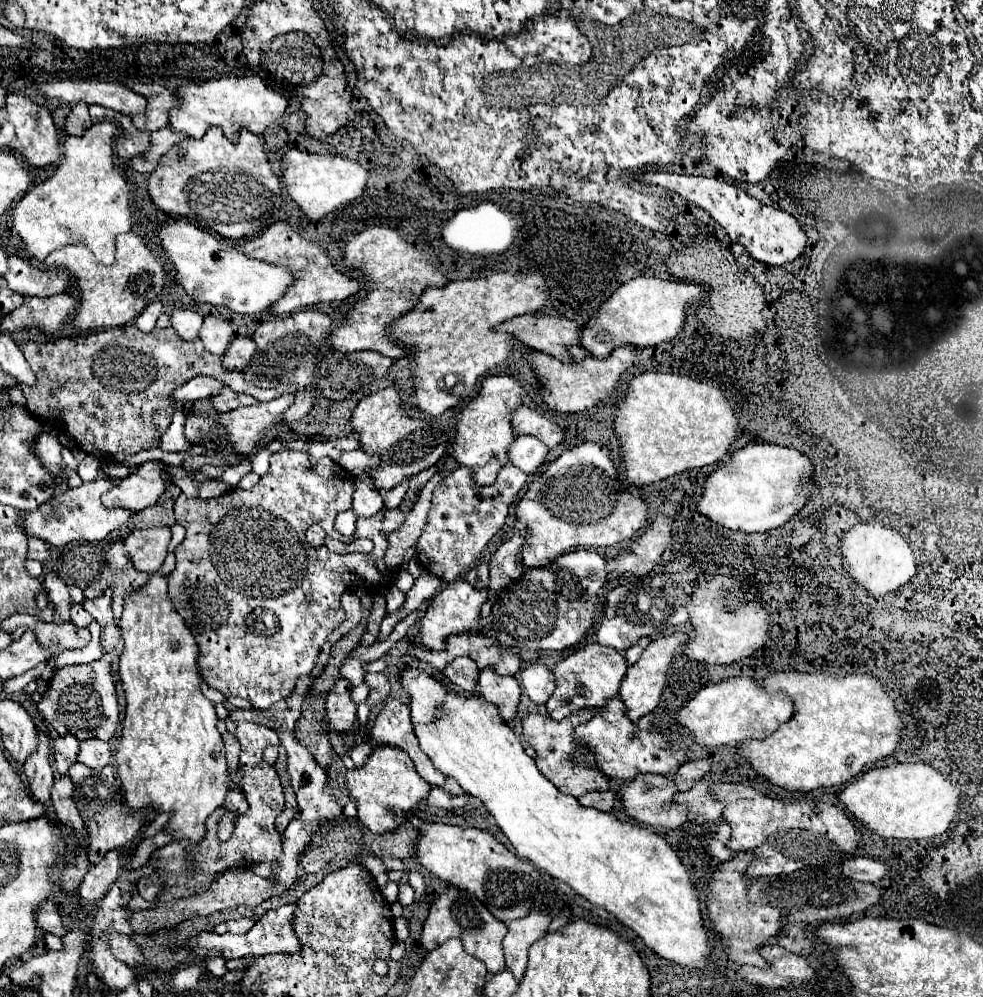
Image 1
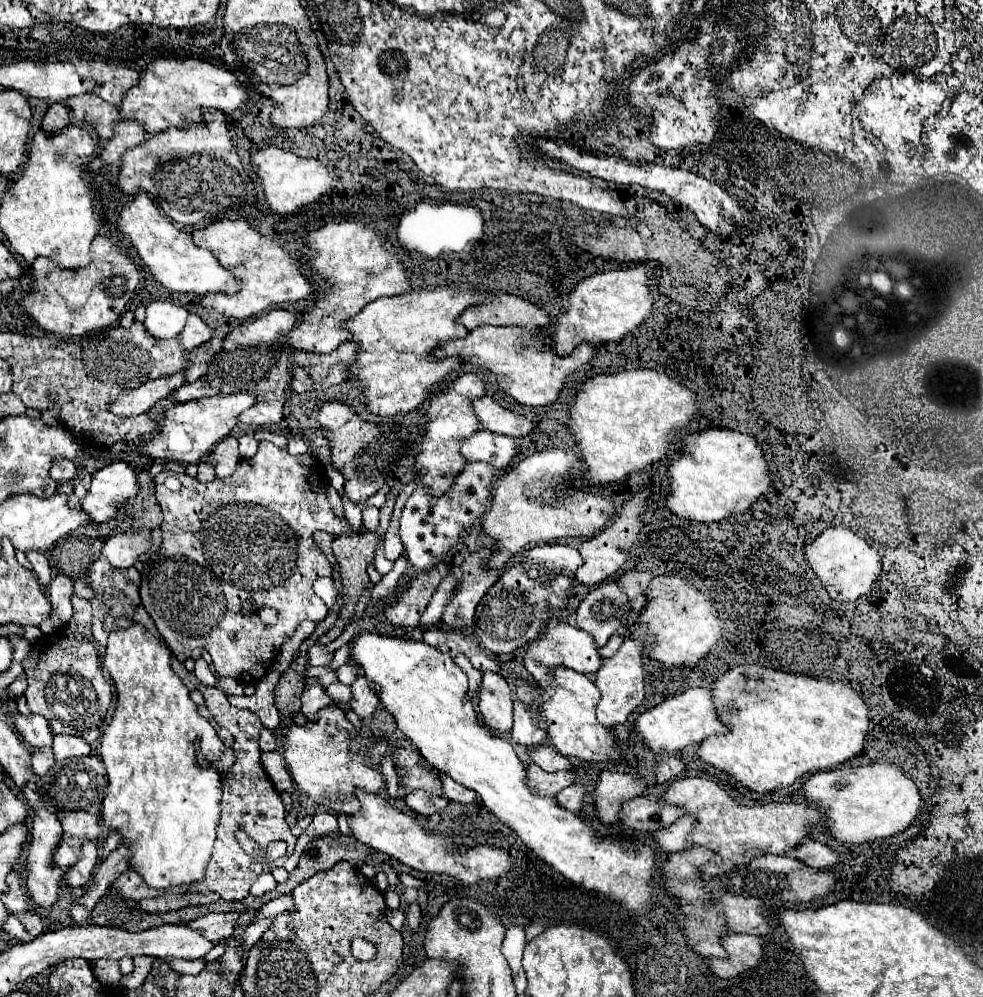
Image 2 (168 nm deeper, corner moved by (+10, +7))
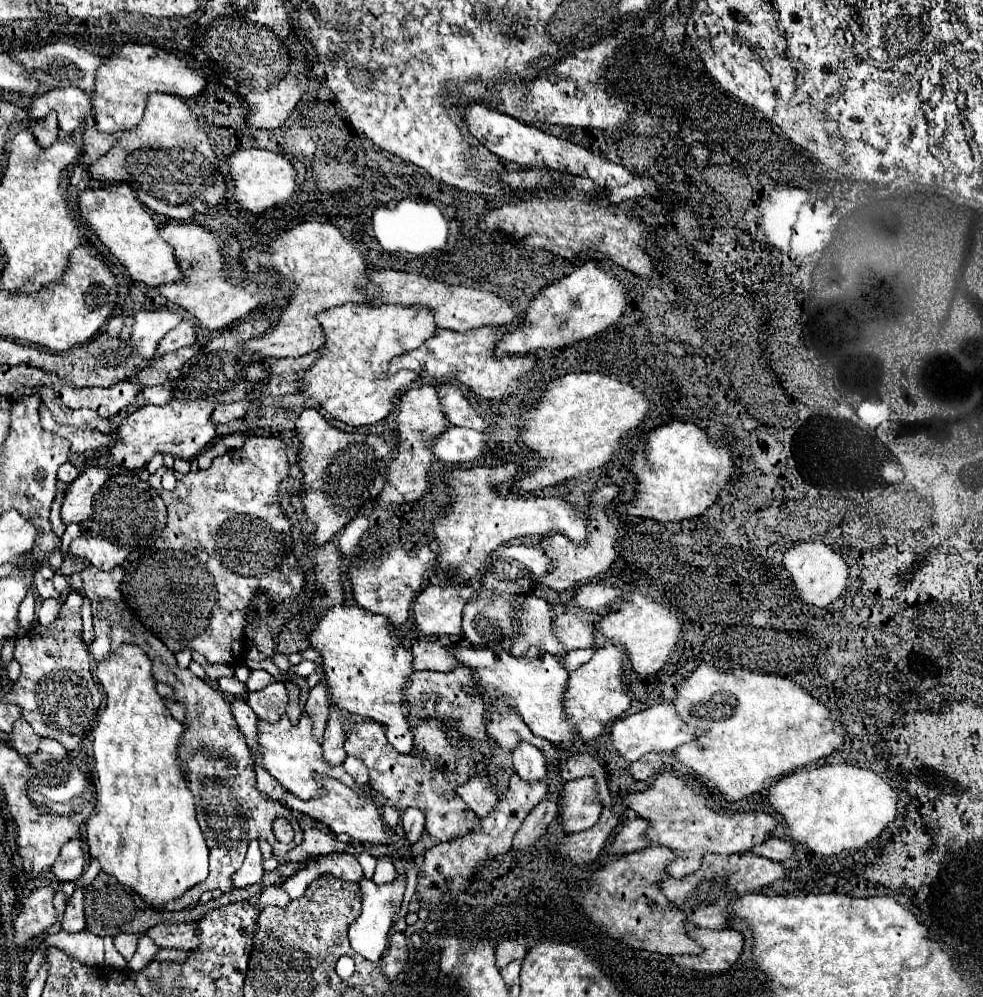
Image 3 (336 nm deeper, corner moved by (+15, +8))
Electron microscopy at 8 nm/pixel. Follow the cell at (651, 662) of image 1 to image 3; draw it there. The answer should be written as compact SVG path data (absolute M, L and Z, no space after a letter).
M606 645L606 647L598 649L596 655L588 663L574 669L570 679L568 679L566 713L568 713L568 717L572 717L572 723L578 725L580 737L586 739L586 741L598 739L600 735L608 733L614 725L612 721L620 719L632 703L628 686L622 681L624 657L626 655L624 655L622 647Z

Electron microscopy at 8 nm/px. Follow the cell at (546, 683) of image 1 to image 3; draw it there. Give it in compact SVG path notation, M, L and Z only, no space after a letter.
M518 741L516 749L512 751L512 763L514 763L516 773L520 777L524 777L526 781L544 779L548 773L546 759L544 759L542 751L526 741Z

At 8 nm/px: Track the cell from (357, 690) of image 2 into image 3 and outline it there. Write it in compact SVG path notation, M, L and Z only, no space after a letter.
M332 705L330 717L328 717L328 725L326 725L326 731L324 731L322 749L324 749L324 757L326 757L326 761L330 765L342 763L346 759L346 751L344 751L346 721L344 721L344 717L340 713L342 711L336 705Z

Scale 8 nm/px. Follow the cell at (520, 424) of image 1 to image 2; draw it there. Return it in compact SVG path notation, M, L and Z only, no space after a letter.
M489 396L477 398L473 400L473 410L477 414L477 420L481 424L481 428L495 432L495 434L505 434L505 436L515 436L521 438L525 434L531 432L533 422L505 410L503 406L499 406L495 400L491 400Z

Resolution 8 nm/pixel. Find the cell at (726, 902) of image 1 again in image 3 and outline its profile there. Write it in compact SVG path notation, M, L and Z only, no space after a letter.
M658 845L608 861L596 875L592 875L590 891L582 895L586 913L598 927L604 927L608 935L622 939L628 947L664 955L700 955L702 947L688 935L692 929L688 915L668 903L660 889L660 881L666 877L666 867L674 859L676 851Z

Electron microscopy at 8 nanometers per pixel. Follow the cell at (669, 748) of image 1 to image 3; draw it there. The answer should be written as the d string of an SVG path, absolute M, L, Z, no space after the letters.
M458 647L452 649L452 653L460 663L476 671L480 691L486 693L488 697L502 697L508 705L512 705L534 735L548 739L556 747L562 747L578 739L576 725L564 711L564 693L570 673L562 667L558 657L544 653L540 649L530 649L530 653L526 653L524 657L512 657L506 651L476 647L470 649Z

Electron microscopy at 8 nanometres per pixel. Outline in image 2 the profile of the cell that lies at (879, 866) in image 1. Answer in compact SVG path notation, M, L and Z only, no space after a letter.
M815 840L801 842L801 846L797 846L793 856L813 868L833 868L839 862L839 856L829 846L823 846Z

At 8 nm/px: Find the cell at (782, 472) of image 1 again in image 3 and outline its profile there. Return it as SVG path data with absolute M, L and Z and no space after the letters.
M672 421L652 429L644 451L634 453L632 461L632 473L638 481L636 499L626 503L622 511L656 521L682 521L704 515L716 503L722 489L740 475L736 463L730 463L726 447L712 447L712 443L706 447L706 443L706 431L692 423Z

